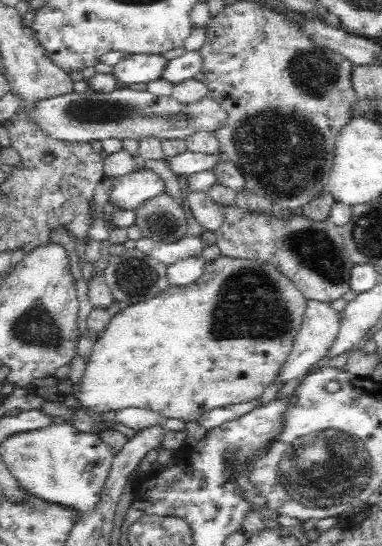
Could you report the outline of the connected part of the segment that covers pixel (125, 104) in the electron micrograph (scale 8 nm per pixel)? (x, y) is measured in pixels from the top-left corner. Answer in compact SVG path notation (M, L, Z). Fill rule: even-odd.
M92 87L81 93L60 95L38 101L37 120L44 131L50 132L54 138L68 142L90 142L104 138L141 138L156 137L162 140L185 139L192 134L204 131L222 130L230 120L228 112L212 95L192 103L178 102L171 95L154 96L146 90L118 88L110 92L96 92Z

